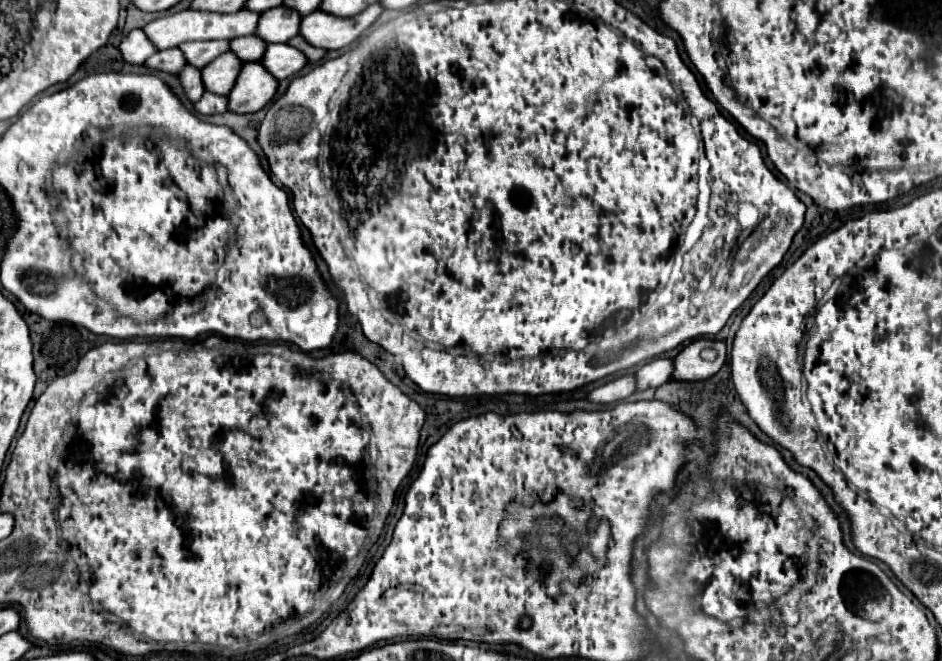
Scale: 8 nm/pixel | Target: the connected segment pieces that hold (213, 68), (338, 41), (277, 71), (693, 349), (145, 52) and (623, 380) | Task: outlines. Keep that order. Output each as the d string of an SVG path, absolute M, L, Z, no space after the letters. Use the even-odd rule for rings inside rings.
M226 52L202 68L202 82L208 92L228 96L240 70L242 62L238 62L238 56L234 52Z
M370 4L364 12L352 18L336 18L324 10L316 10L314 14L308 14L302 18L300 34L318 48L326 50L340 50L354 40L358 40L384 12L382 4Z
M268 44L262 56L262 64L278 80L284 80L298 74L308 64L308 58L290 44Z
M700 338L694 340L692 344L688 344L674 360L674 374L672 378L676 380L706 380L710 376L714 376L726 362L726 344L722 340L708 340L708 338ZM704 348L716 348L718 350L718 358L714 362L706 362L700 358L700 352Z
M132 30L120 44L120 52L126 62L130 64L144 64L146 58L150 58L154 52L158 52L156 46L146 38L144 30Z
M626 374L620 378L614 378L602 386L598 386L596 390L590 392L590 400L598 402L598 404L608 404L608 402L620 402L624 398L628 398L632 392L636 390L636 376L634 374Z

